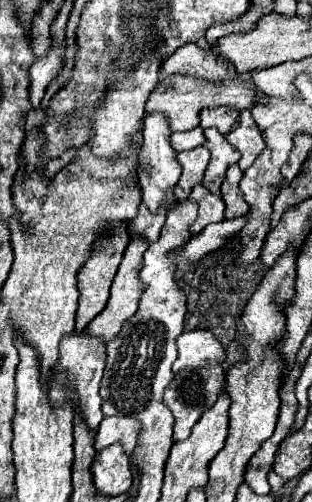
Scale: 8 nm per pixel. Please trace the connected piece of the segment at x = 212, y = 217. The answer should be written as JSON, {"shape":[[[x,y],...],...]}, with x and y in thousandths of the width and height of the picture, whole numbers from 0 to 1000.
{"shape":[[[647,369],[622,373],[609,384],[609,396],[622,396],[622,404],[635,408],[635,432],[609,448],[615,468],[635,468],[635,460],[647,460],[660,448],[699,444],[718,436],[718,400],[699,396],[686,384],[660,380],[660,373]]]}

